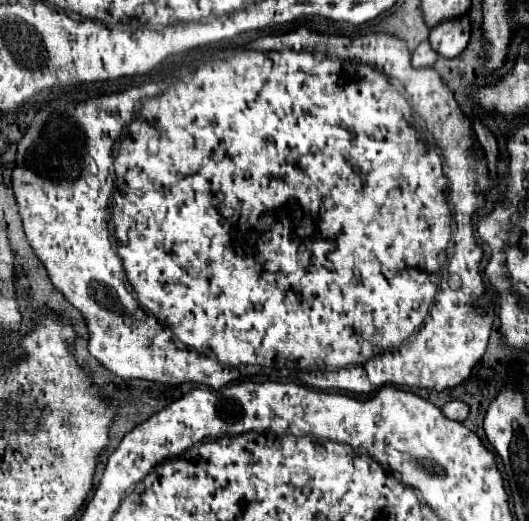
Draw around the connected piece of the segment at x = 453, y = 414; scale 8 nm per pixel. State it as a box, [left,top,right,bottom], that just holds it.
[442,400,468,422]

